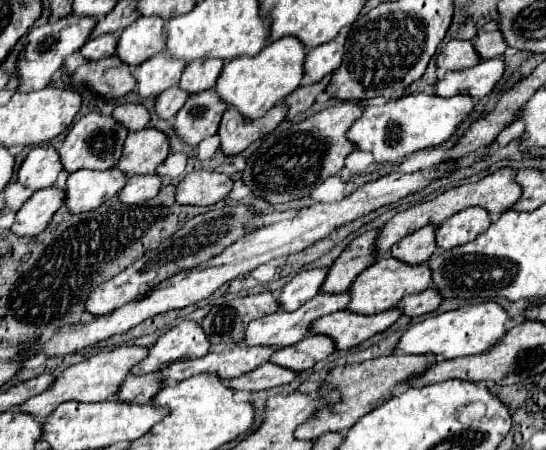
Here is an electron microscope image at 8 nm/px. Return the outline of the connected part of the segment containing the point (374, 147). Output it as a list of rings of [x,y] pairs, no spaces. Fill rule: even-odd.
[[[412,93],[400,97],[398,101],[388,101],[384,105],[370,105],[364,109],[362,117],[348,131],[348,139],[364,151],[374,153],[378,163],[396,163],[406,159],[410,153],[436,147],[448,141],[460,123],[474,111],[476,99],[472,95],[440,97],[428,93]]]

